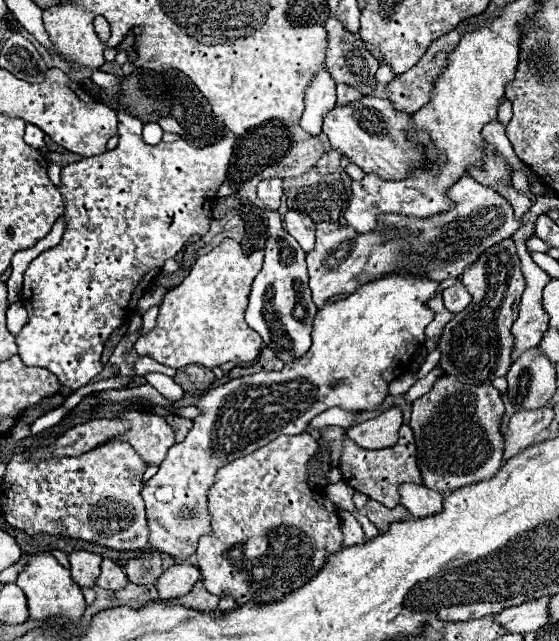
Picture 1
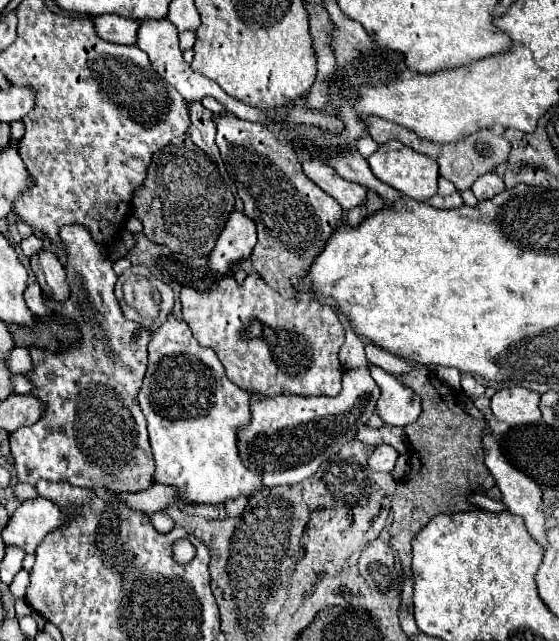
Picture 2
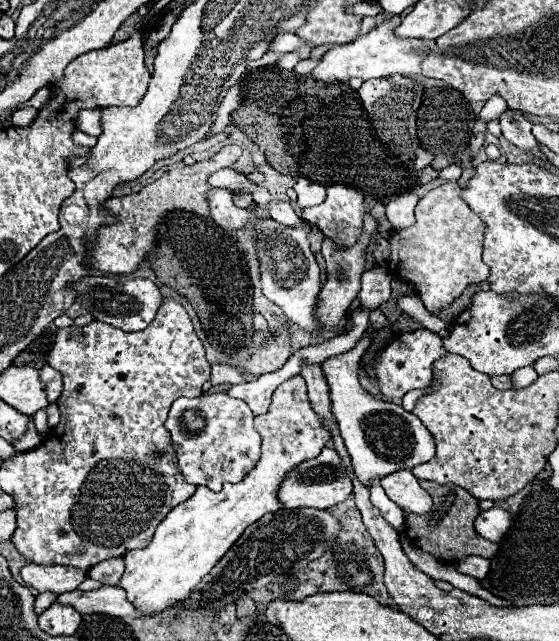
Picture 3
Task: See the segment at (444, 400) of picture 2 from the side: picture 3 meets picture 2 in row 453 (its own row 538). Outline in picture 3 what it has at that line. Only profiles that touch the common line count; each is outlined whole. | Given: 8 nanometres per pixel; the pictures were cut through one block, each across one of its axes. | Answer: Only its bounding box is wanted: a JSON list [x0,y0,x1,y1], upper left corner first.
[406,482,498,562]

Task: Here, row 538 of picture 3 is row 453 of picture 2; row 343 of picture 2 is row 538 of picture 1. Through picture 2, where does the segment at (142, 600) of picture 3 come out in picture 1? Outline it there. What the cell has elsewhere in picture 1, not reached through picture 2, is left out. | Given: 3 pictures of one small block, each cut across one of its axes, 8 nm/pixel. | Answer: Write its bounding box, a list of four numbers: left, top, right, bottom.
[142,272,440,558]

